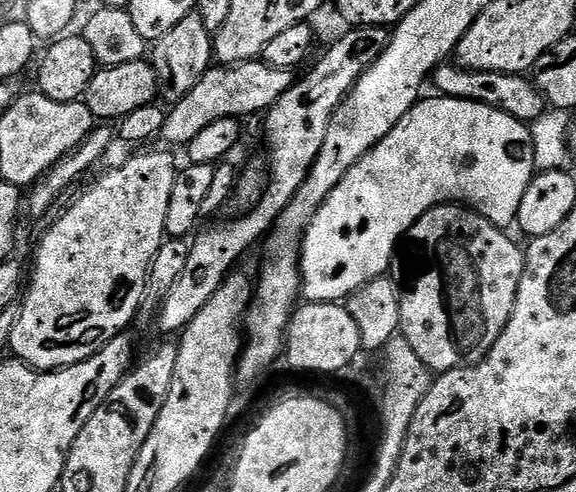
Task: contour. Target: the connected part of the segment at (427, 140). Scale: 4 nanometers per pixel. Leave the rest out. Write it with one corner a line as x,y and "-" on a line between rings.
434,94
431,100
426,99
419,99
418,103
414,105
414,108
408,110
408,114
404,114
404,118
400,118
398,125
376,147
368,150
368,154
364,154
364,158
360,158
360,162
356,162
356,166
352,166
352,170
348,170
348,174
344,174
340,186
336,186
336,190
332,190
332,194
328,194
328,198
319,206
318,212
312,218
312,222
305,228
302,238
300,267
302,269
301,295
307,301
315,304
342,302
351,296
357,288
362,288
368,282
377,280
380,276
387,275
391,271
389,269
390,259
392,261
395,259
396,249
399,247
400,241
405,237
406,231
429,208
434,208
437,204
461,202
463,205
473,208
474,211
478,212
484,218
491,220
497,228
503,230
509,229
511,227
509,224
513,225
517,221
520,202
524,202
524,190
528,190
528,186
534,181
536,175
534,151
532,150
532,134
530,133
529,127
523,121
504,114
499,108
493,108
480,102
457,100
451,96
441,94

